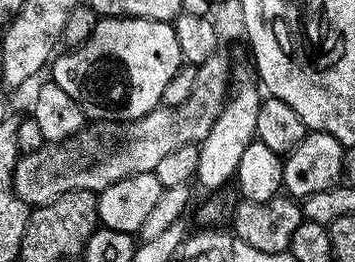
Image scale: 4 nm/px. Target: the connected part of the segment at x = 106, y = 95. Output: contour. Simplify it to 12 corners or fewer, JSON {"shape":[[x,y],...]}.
{"shape":[[100,18],[50,82],[132,123],[184,65],[174,26]]}

